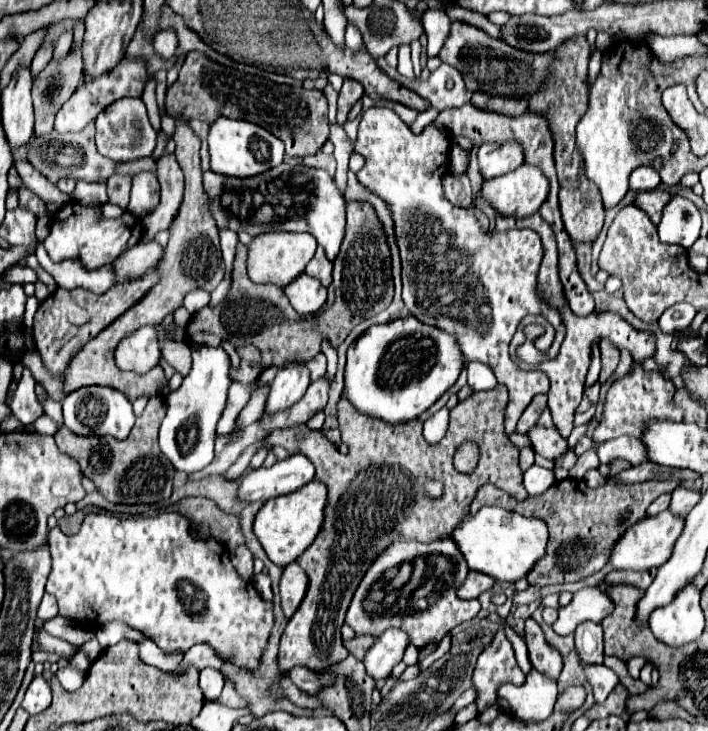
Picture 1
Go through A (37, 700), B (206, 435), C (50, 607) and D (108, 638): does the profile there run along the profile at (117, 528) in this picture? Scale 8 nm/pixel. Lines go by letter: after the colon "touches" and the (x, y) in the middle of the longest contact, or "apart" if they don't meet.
A: apart
B: apart
C: touches (55, 598)
D: touches (127, 624)

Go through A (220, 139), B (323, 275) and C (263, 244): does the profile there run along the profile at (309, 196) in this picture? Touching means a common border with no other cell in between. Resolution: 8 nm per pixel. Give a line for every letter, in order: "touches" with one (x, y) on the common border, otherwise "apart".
A: touches (245, 177)
B: touches (325, 253)
C: touches (289, 231)

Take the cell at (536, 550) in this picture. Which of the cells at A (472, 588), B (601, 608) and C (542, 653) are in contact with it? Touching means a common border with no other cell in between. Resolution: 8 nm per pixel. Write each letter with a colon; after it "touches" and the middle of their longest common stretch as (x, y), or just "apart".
A: touches (484, 573)
B: apart
C: apart

